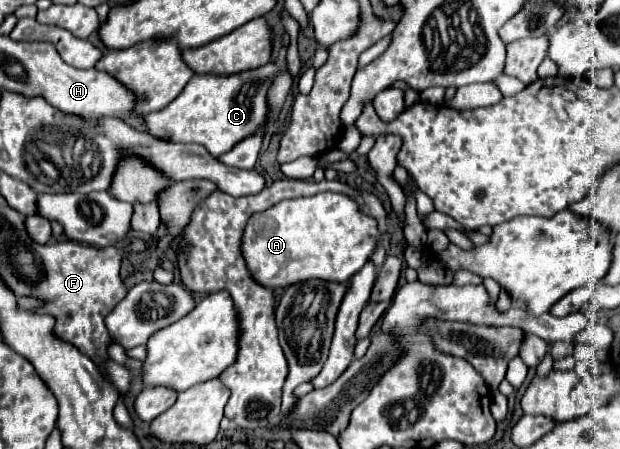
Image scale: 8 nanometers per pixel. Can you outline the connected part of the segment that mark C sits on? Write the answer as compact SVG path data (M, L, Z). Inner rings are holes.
M282 47L276 61L266 63L258 69L234 75L194 75L182 89L182 93L168 107L164 107L162 111L148 113L144 117L146 125L154 137L168 139L174 143L200 143L208 149L208 153L220 157L266 125L266 95L272 85L272 77L274 73L286 69L286 49Z

